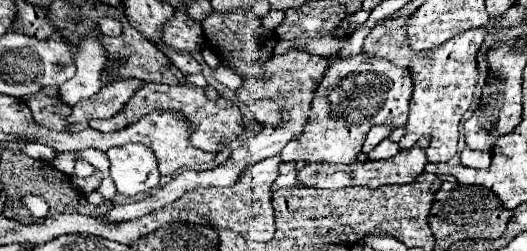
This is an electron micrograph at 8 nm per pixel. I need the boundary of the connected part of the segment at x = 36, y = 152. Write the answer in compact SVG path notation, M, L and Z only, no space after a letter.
M27 143L23 147L23 151L33 157L33 159L43 159L43 161L51 161L57 153L53 149L49 149L47 145L41 145L41 143Z

